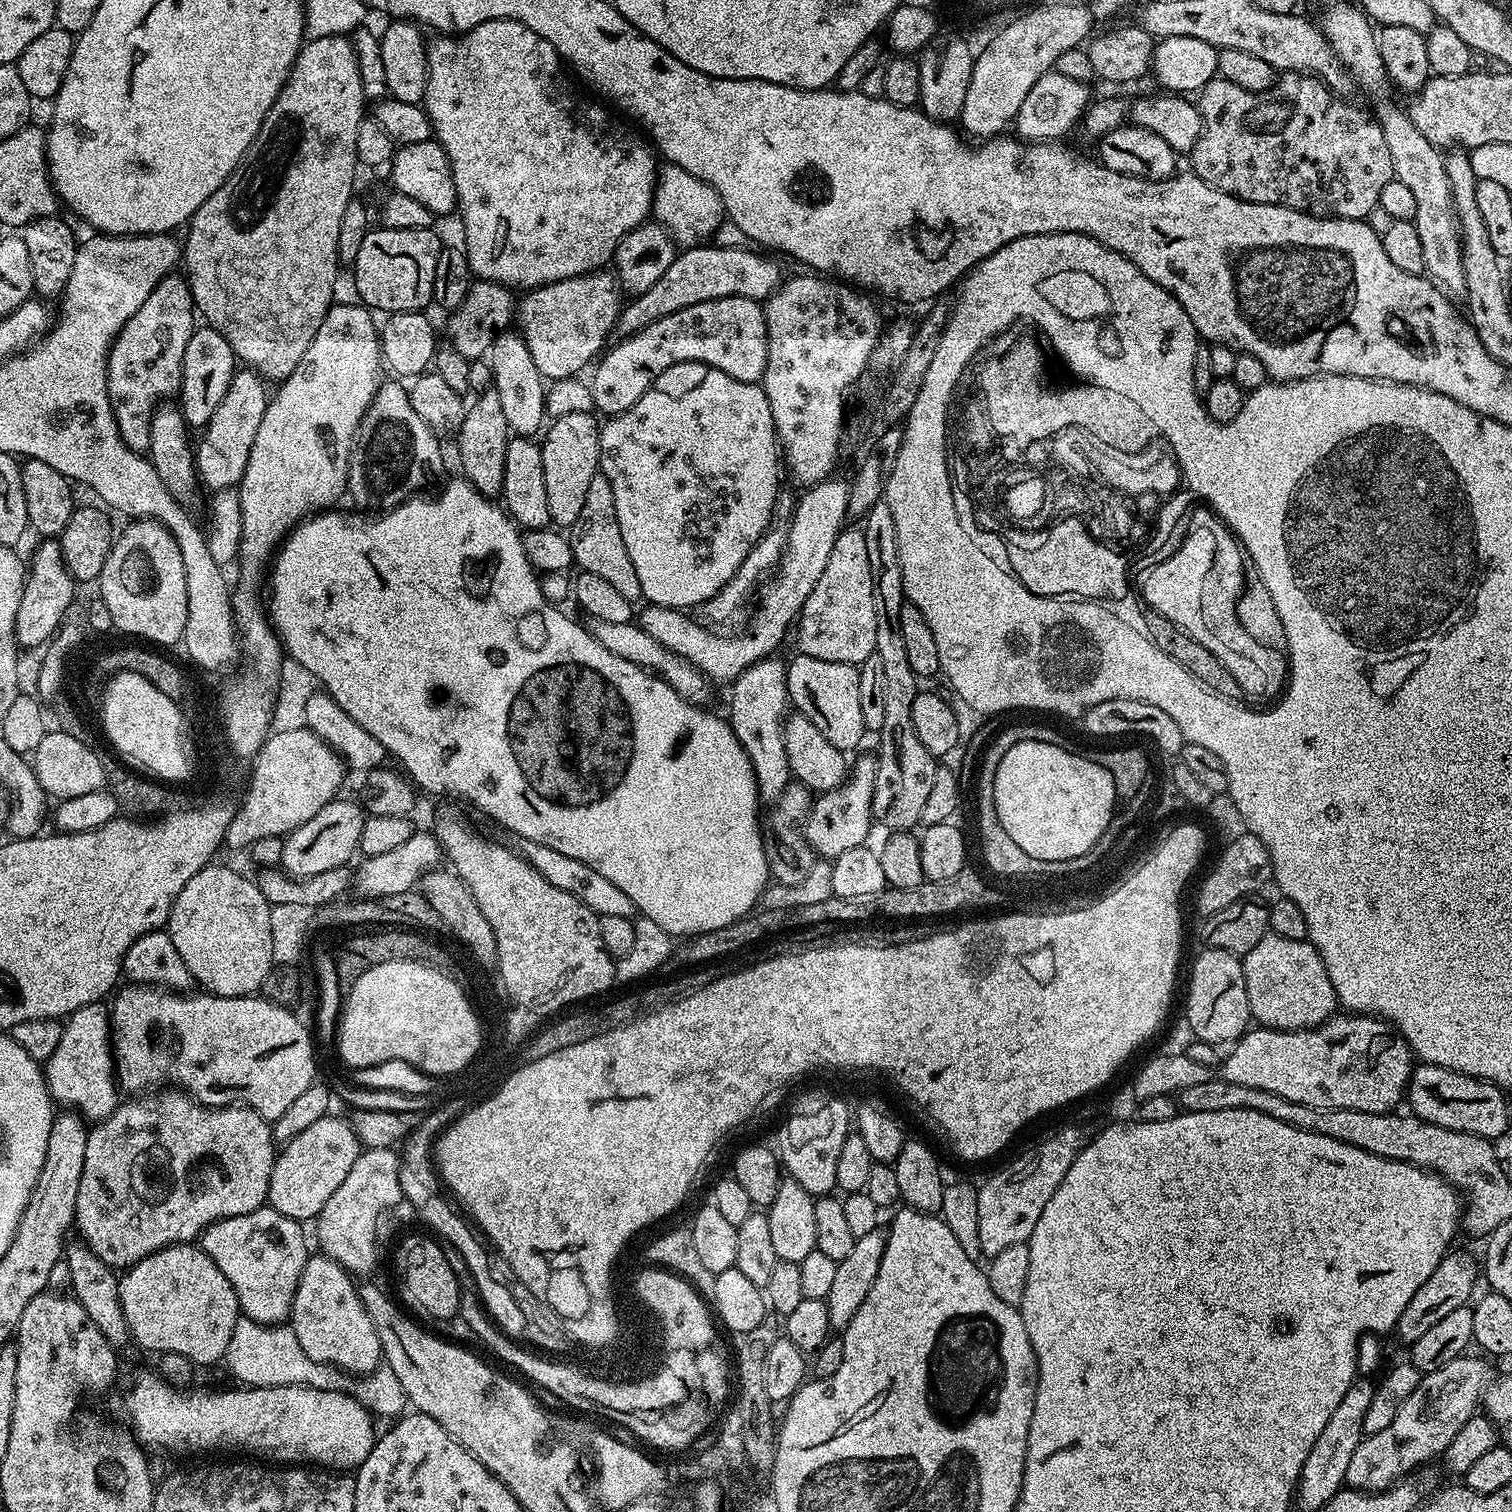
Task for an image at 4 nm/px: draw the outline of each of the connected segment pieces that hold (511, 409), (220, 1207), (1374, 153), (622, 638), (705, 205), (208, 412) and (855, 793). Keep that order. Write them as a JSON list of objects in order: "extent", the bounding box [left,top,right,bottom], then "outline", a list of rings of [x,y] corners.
[{"extent":[486,331,547,437],"outline":[[[519,331],[500,332],[488,349],[486,360],[492,367],[491,385],[498,394],[498,402],[502,402],[502,411],[506,413],[509,433],[535,437],[537,435],[535,432],[539,433],[546,424],[547,398],[546,381],[538,366],[534,366],[530,346],[526,346]]]},{"extent":[75,1086,277,1270],"outline":[[[172,1086],[128,1098],[125,1104],[124,1101],[117,1103],[114,1111],[89,1131],[86,1142],[86,1162],[82,1162],[82,1182],[78,1186],[75,1231],[77,1233],[80,1231],[79,1239],[87,1248],[94,1250],[94,1254],[98,1254],[98,1258],[102,1258],[106,1266],[114,1270],[133,1268],[142,1258],[163,1248],[169,1248],[171,1244],[187,1244],[195,1241],[212,1223],[234,1218],[235,1215],[250,1214],[251,1211],[265,1207],[270,1184],[270,1170],[276,1161],[277,1151],[277,1141],[272,1139],[272,1124],[263,1120],[253,1108],[243,1106],[209,1108],[208,1105],[199,1104],[198,1101],[193,1100],[187,1092]]]},{"extent":[1190,72,1394,221],"outline":[[[1298,72],[1283,73],[1268,92],[1242,90],[1242,86],[1234,86],[1234,82],[1223,78],[1212,80],[1198,93],[1198,107],[1204,125],[1202,126],[1202,134],[1198,138],[1198,142],[1194,142],[1190,153],[1190,159],[1192,159],[1191,171],[1214,190],[1222,190],[1226,194],[1246,202],[1286,206],[1299,212],[1308,212],[1311,216],[1337,216],[1339,220],[1367,221],[1368,215],[1372,211],[1375,213],[1380,207],[1382,189],[1386,187],[1386,182],[1394,179],[1390,150],[1386,146],[1386,134],[1382,134],[1382,126],[1375,115],[1371,111],[1363,112],[1358,105],[1347,104],[1344,100],[1347,99],[1343,95],[1333,92],[1323,80],[1319,80],[1316,76],[1305,76]]]},{"extent":[586,619,713,706],"outline":[[[589,619],[586,627],[602,647],[610,650],[617,658],[626,658],[626,662],[634,662],[639,668],[646,668],[659,679],[665,680],[672,689],[677,692],[683,700],[691,704],[701,706],[707,705],[707,700],[712,696],[713,681],[700,673],[689,660],[684,660],[678,654],[666,650],[654,638],[646,634],[639,623],[629,622],[602,622],[601,620]]]},{"extent":[651,163,726,249],"outline":[[[665,163],[659,169],[656,177],[656,189],[652,199],[651,215],[654,217],[655,223],[661,224],[671,234],[673,240],[676,241],[681,249],[698,248],[707,245],[711,241],[708,239],[719,230],[720,223],[725,223],[726,220],[722,198],[718,198],[714,186],[702,182],[702,178],[694,178],[694,174],[690,174],[690,170],[682,170],[682,166],[669,163]]]},{"extent":[178,326,238,430],"outline":[[[207,326],[197,327],[190,342],[186,342],[186,354],[182,358],[182,382],[178,393],[178,407],[184,413],[184,421],[189,429],[204,430],[208,427],[237,371],[238,361],[230,342],[226,342],[218,330]]]},{"extent":[805,756,877,862],"outline":[[[860,756],[850,768],[850,775],[834,790],[819,793],[812,801],[812,810],[805,823],[805,838],[817,857],[831,862],[865,843],[868,831],[874,827],[872,799],[875,792],[877,757]]]}]

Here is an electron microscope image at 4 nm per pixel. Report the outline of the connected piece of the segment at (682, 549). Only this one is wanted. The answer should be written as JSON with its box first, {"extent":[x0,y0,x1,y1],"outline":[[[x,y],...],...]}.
{"extent":[599,370,782,610],"outline":[[[715,370],[705,371],[704,378],[693,388],[686,392],[674,396],[668,392],[659,392],[653,390],[642,394],[642,398],[638,398],[638,402],[634,402],[634,406],[630,406],[630,410],[626,410],[617,416],[609,416],[600,424],[600,466],[599,471],[610,482],[610,490],[614,490],[614,510],[618,514],[618,530],[622,530],[622,542],[626,542],[626,554],[630,554],[630,562],[634,562],[634,570],[638,573],[638,582],[642,586],[640,591],[641,597],[647,601],[649,605],[658,608],[679,608],[681,610],[692,610],[695,606],[702,606],[710,598],[714,598],[714,594],[718,594],[718,590],[722,590],[722,586],[726,586],[726,582],[730,582],[730,578],[734,578],[734,574],[738,570],[738,566],[742,566],[742,562],[746,562],[746,554],[750,554],[750,550],[758,542],[758,538],[762,538],[764,533],[768,531],[773,523],[772,511],[777,511],[778,497],[781,495],[780,489],[780,472],[782,476],[782,456],[778,451],[778,441],[776,438],[776,427],[774,426],[774,418],[770,414],[770,402],[766,398],[763,387],[759,383],[751,384],[750,382],[738,382],[738,378],[730,378],[730,374],[718,372]]]}

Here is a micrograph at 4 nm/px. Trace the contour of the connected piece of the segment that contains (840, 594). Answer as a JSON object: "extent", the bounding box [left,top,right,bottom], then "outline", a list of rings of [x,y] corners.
{"extent":[794,526,875,666],"outline":[[[848,526],[838,534],[826,570],[802,606],[794,636],[795,632],[799,655],[822,658],[822,662],[859,666],[875,653],[874,587],[863,527]]]}

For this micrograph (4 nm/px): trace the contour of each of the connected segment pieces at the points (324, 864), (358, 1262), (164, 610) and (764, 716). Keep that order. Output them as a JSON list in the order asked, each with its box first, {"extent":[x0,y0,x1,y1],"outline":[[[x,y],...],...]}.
[{"extent":[280,798,366,878],"outline":[[[337,798],[332,800],[310,822],[298,826],[294,831],[283,837],[284,849],[282,850],[282,862],[280,868],[289,876],[303,878],[322,874],[322,870],[334,870],[345,867],[352,855],[357,855],[362,826],[366,819],[366,813],[359,803],[352,800]]]},{"extent":[314,1149,403,1274],"outline":[[[363,1149],[342,1185],[334,1190],[314,1222],[321,1246],[319,1249],[338,1260],[349,1274],[368,1272],[376,1262],[378,1216],[403,1201],[399,1186],[399,1162],[399,1153],[395,1149]]]},{"extent":[98,518,186,645],"outline":[[[136,518],[124,528],[124,533],[117,535],[112,542],[112,549],[100,571],[98,587],[100,600],[109,621],[120,632],[128,636],[141,636],[144,640],[153,640],[156,644],[179,645],[186,630],[186,566],[182,562],[184,549],[172,537],[168,527],[159,520]]]},{"extent":[730,658,790,802],"outline":[[[777,658],[760,660],[750,666],[731,685],[732,716],[730,723],[742,750],[752,763],[756,775],[756,791],[761,801],[775,802],[790,783],[784,721],[790,712],[788,698],[788,669],[785,661]]]}]

